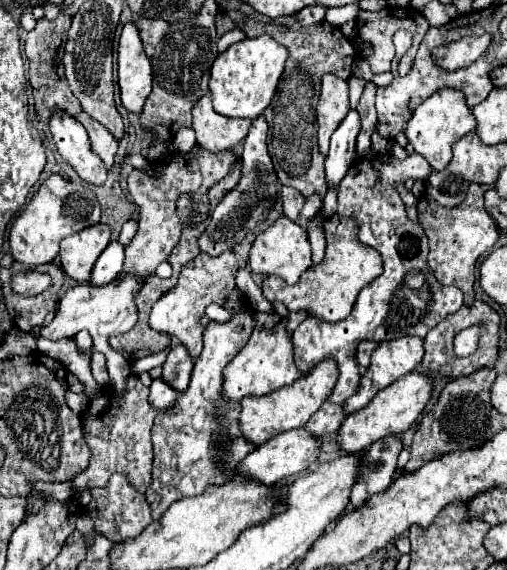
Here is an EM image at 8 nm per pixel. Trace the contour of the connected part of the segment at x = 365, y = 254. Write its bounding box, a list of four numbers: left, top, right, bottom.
[262,215,382,321]

